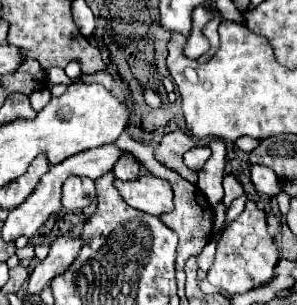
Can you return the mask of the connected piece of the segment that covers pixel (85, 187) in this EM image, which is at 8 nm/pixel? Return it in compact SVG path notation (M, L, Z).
M69 177L63 183L63 207L67 211L79 211L91 205L95 199L95 185L87 177Z

